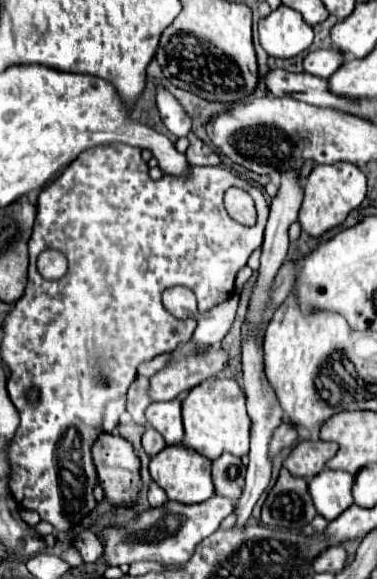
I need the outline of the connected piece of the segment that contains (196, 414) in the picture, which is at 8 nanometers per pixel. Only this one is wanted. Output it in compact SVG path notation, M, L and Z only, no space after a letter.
M210 378L190 390L188 398L182 402L184 418L184 438L182 444L216 460L220 454L230 452L242 458L250 446L250 416L246 410L246 394L236 380L230 378Z

